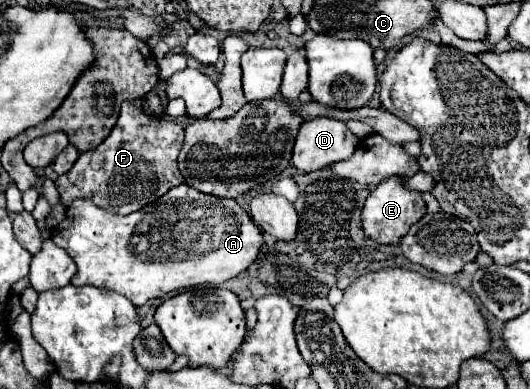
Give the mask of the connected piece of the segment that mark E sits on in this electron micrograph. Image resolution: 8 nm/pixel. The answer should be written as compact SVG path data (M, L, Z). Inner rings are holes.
M391 178L377 184L375 190L369 194L361 214L361 224L363 224L365 236L375 240L377 244L399 244L407 228L419 222L421 216L425 216L425 202L421 198L421 192L407 190L403 186L403 178Z

